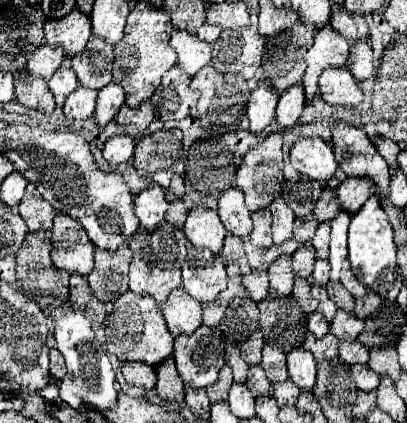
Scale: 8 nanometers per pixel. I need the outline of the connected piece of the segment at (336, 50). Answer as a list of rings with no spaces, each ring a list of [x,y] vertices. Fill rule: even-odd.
[[[325,25],[317,31],[313,47],[305,53],[307,71],[303,77],[303,87],[307,99],[313,99],[317,95],[317,79],[325,67],[333,65],[345,65],[349,57],[349,41],[339,35],[331,25]]]

